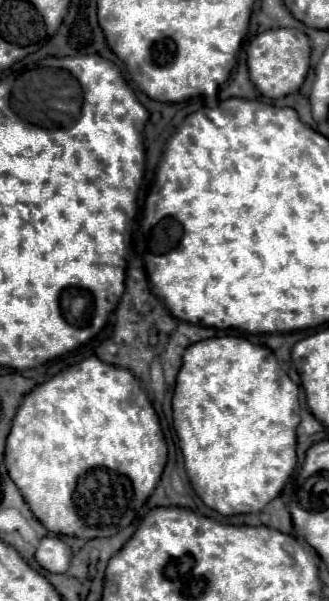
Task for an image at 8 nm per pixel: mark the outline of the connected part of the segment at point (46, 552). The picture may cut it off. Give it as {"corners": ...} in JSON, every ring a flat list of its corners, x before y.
{"corners":[[43,537,35,553,37,563,51,573,65,573,71,561,71,547,59,537]]}

